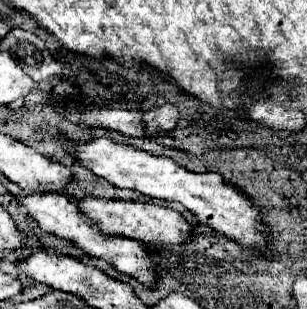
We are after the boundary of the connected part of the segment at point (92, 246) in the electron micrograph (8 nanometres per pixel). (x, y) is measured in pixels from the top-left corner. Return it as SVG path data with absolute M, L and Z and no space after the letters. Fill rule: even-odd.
M45 192L45 194L31 194L31 196L17 196L17 206L29 216L33 218L45 232L51 232L59 238L71 240L75 242L85 254L89 256L97 256L101 260L111 262L119 272L133 276L141 282L145 282L147 286L153 286L153 262L147 260L145 248L141 246L141 242L131 240L131 238L123 238L123 236L111 236L111 234L103 234L93 222L89 222L89 218L85 218L81 214L81 210L77 210L75 202L71 198L67 198L65 194L57 194L57 192Z

